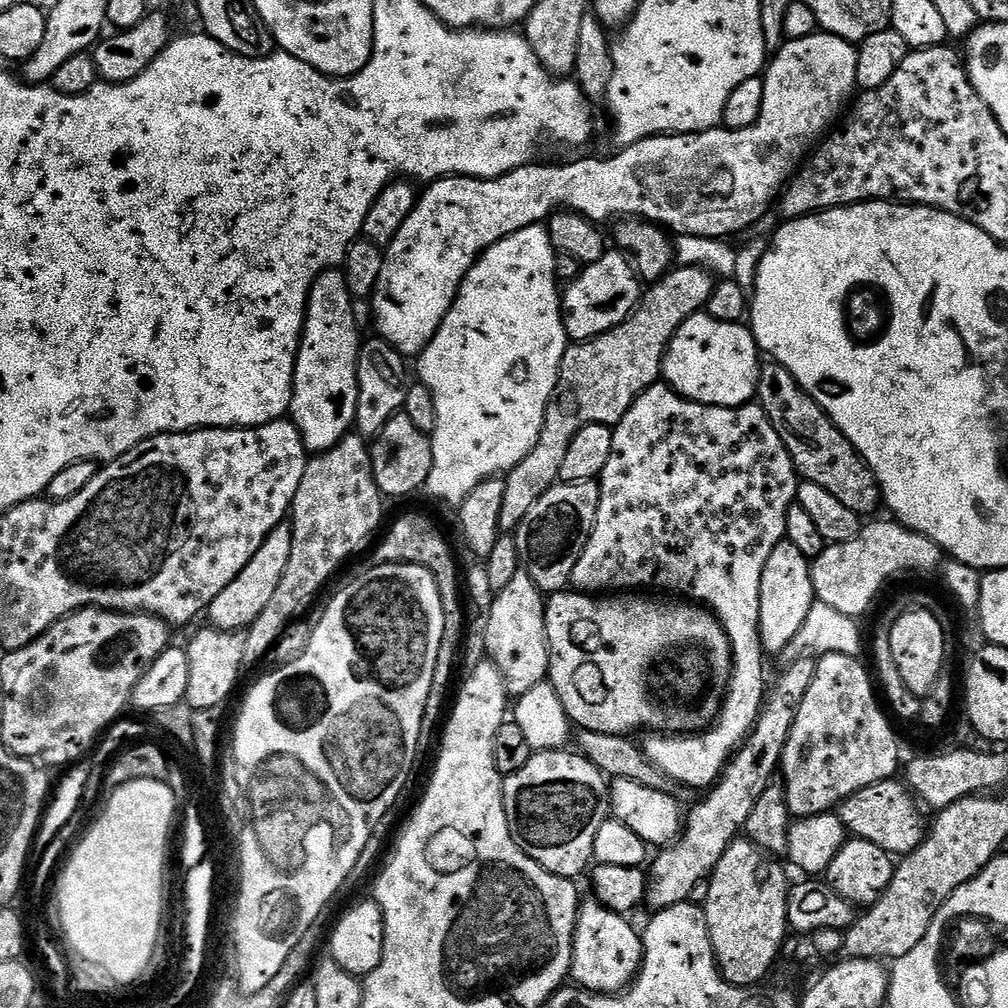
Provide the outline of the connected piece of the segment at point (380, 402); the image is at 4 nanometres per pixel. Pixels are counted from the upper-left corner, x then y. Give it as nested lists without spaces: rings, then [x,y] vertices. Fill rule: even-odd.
[[[379,338],[365,339],[360,345],[356,377],[358,378],[358,406],[356,407],[355,431],[365,438],[375,438],[390,422],[392,416],[403,409],[410,377],[405,357],[400,355],[394,346],[390,346]]]

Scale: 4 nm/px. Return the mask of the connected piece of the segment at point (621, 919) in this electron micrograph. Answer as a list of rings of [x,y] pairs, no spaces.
[[[594,898],[583,901],[576,913],[576,929],[572,934],[572,971],[570,980],[586,992],[593,994],[615,994],[624,991],[640,972],[640,964],[644,961],[644,941],[641,933],[631,924],[627,915],[612,912],[602,907]]]

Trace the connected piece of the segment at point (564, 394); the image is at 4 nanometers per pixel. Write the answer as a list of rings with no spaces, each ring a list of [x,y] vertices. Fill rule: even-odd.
[[[692,264],[673,267],[664,273],[659,280],[655,281],[651,286],[643,289],[638,306],[628,315],[626,322],[622,322],[618,326],[614,326],[614,330],[610,330],[601,336],[595,336],[592,340],[582,340],[579,342],[569,343],[568,348],[564,352],[562,358],[562,366],[558,374],[558,382],[554,386],[554,394],[548,403],[546,410],[546,418],[542,422],[542,434],[538,434],[538,442],[534,446],[534,450],[530,450],[530,454],[526,454],[526,458],[522,458],[522,462],[518,462],[518,466],[514,466],[503,477],[504,497],[502,498],[502,512],[500,514],[500,529],[504,534],[515,533],[516,527],[522,522],[522,518],[526,518],[526,514],[530,514],[530,510],[534,506],[534,502],[538,502],[538,498],[542,498],[542,494],[546,494],[546,490],[550,490],[553,484],[560,480],[560,470],[562,461],[566,458],[566,449],[570,446],[570,442],[574,438],[574,434],[578,434],[578,430],[582,430],[582,426],[590,426],[591,424],[606,424],[615,426],[616,423],[626,414],[626,410],[630,410],[630,406],[636,401],[650,385],[657,383],[661,379],[662,369],[664,366],[664,352],[668,349],[668,342],[674,338],[674,334],[682,326],[682,322],[686,322],[686,318],[703,313],[708,307],[708,299],[712,293],[714,283],[713,273],[706,268],[696,268]]]

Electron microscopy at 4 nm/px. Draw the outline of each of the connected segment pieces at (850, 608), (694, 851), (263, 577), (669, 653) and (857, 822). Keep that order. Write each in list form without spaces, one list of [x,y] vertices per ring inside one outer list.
[[[887,519],[877,524],[865,523],[853,540],[845,544],[828,544],[824,553],[811,561],[812,585],[819,603],[860,618],[891,576],[899,572],[932,572],[941,567],[942,553],[934,541],[910,531],[895,519]]]
[[[805,654],[791,662],[793,664],[777,678],[773,690],[771,687],[767,693],[756,725],[744,743],[733,752],[720,779],[701,795],[704,797],[700,801],[697,799],[691,805],[693,808],[689,812],[687,809],[680,835],[671,844],[661,847],[656,861],[655,856],[651,861],[652,872],[650,868],[645,896],[645,903],[652,908],[651,911],[657,912],[693,899],[692,891],[707,881],[722,854],[726,854],[732,841],[744,832],[750,810],[754,810],[754,802],[758,802],[764,787],[777,775],[780,756],[784,752],[786,738],[790,738],[798,706],[802,706],[802,698],[806,698],[806,690],[810,690],[810,682],[814,682],[816,673],[816,660],[811,655]]]
[[[285,522],[279,524],[262,542],[258,554],[246,562],[246,570],[210,602],[206,613],[206,620],[211,627],[220,628],[223,632],[239,632],[247,630],[251,624],[262,614],[262,609],[266,602],[274,595],[274,589],[277,588],[278,582],[282,582],[282,574],[286,570],[286,562],[290,562],[290,542],[292,541],[291,523]]]
[[[565,590],[563,592],[553,592],[547,597],[544,605],[544,625],[546,626],[546,634],[548,640],[548,674],[547,679],[554,686],[554,690],[558,694],[558,698],[562,702],[562,706],[566,710],[569,721],[577,729],[585,732],[597,732],[598,734],[614,734],[615,736],[628,736],[634,734],[639,728],[645,728],[643,731],[648,734],[695,734],[705,731],[715,721],[720,714],[720,705],[724,703],[724,697],[728,691],[728,683],[732,681],[732,647],[728,642],[728,635],[724,628],[720,625],[720,621],[716,619],[716,615],[709,609],[701,606],[696,602],[689,602],[684,598],[664,598],[668,600],[651,600],[648,594],[608,594],[601,598],[596,594],[585,594],[579,590]]]
[[[893,778],[878,782],[874,786],[866,786],[841,801],[836,808],[845,831],[857,839],[874,842],[874,846],[882,846],[882,850],[886,850],[893,858],[903,858],[911,854],[926,835],[926,820],[924,824],[923,816],[925,813],[918,807],[911,791],[898,781],[899,779]]]

